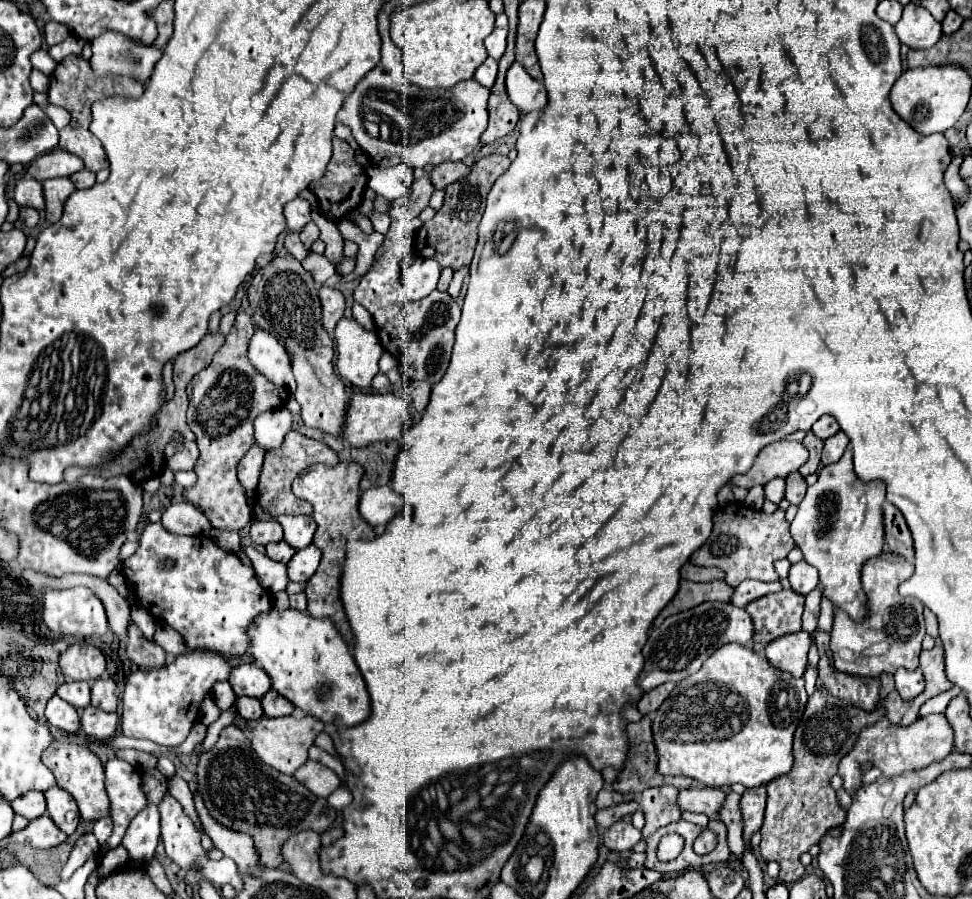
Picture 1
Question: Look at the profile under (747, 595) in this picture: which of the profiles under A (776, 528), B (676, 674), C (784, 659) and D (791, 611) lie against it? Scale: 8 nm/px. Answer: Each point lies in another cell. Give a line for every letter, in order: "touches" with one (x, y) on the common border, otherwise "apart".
A: touches (757, 579)
B: touches (736, 605)
C: apart
D: touches (762, 595)

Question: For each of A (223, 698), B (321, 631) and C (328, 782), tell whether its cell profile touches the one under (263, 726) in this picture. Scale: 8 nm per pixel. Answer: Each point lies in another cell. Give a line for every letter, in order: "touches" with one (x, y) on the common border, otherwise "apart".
A: apart
B: touches (314, 717)
C: touches (298, 767)

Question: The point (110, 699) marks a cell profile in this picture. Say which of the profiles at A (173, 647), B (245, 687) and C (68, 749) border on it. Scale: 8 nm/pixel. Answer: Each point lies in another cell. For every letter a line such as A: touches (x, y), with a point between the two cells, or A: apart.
A: apart
B: apart
C: apart

